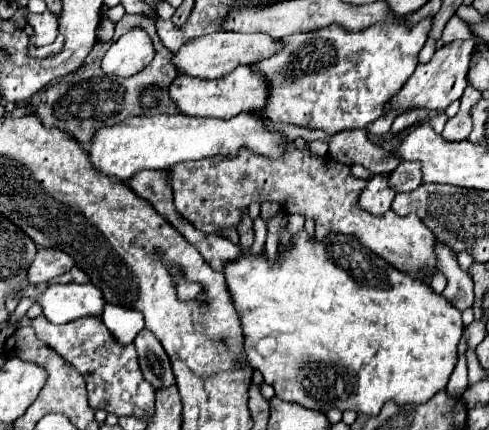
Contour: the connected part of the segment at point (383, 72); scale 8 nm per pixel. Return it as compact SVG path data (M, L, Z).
M423 19L411 29L395 21L385 21L359 33L329 25L285 37L283 41L287 45L283 51L257 63L257 69L265 73L271 83L265 115L269 115L271 121L323 129L329 135L343 129L367 127L381 117L385 101L411 77L429 27L431 19Z

